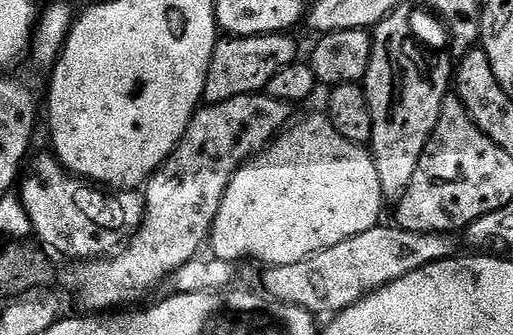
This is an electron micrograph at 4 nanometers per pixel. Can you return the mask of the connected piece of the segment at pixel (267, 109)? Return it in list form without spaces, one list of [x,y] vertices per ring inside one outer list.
[[[265,93],[241,95],[232,97],[232,101],[199,106],[184,137],[179,141],[178,148],[144,184],[146,216],[133,239],[127,246],[107,258],[82,261],[75,266],[78,268],[74,271],[74,299],[83,307],[81,310],[86,313],[110,313],[115,309],[137,304],[134,303],[137,299],[144,298],[161,283],[163,286],[169,280],[170,274],[180,269],[180,265],[199,258],[201,251],[198,250],[207,246],[210,231],[216,221],[216,213],[220,209],[220,201],[224,201],[224,193],[232,177],[242,164],[266,150],[291,126],[290,111],[291,104],[273,99]]]

